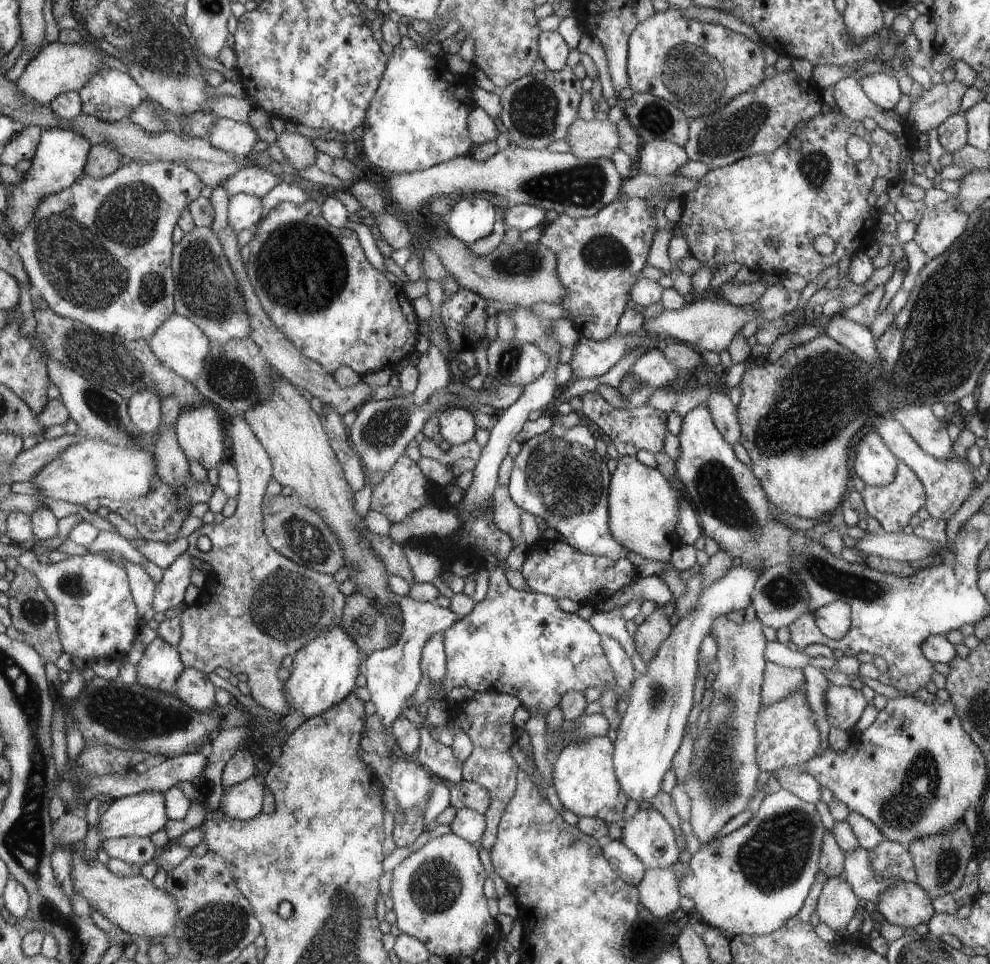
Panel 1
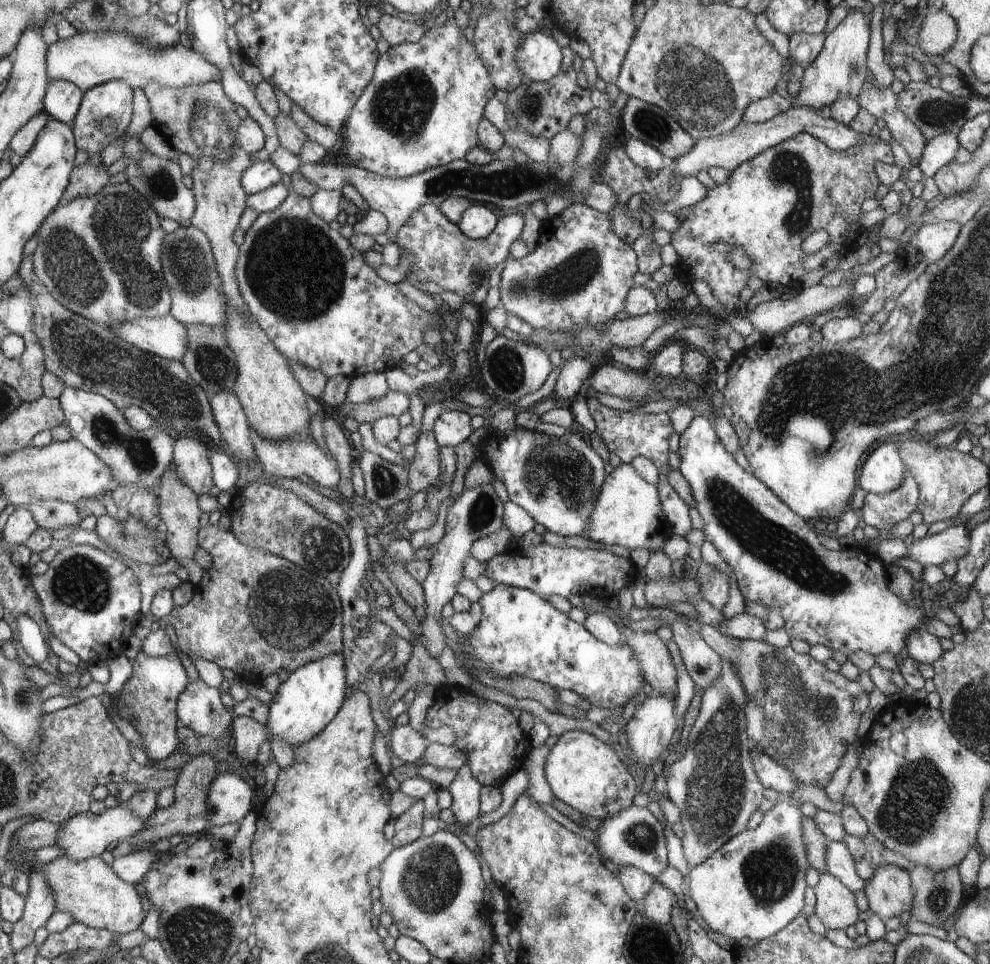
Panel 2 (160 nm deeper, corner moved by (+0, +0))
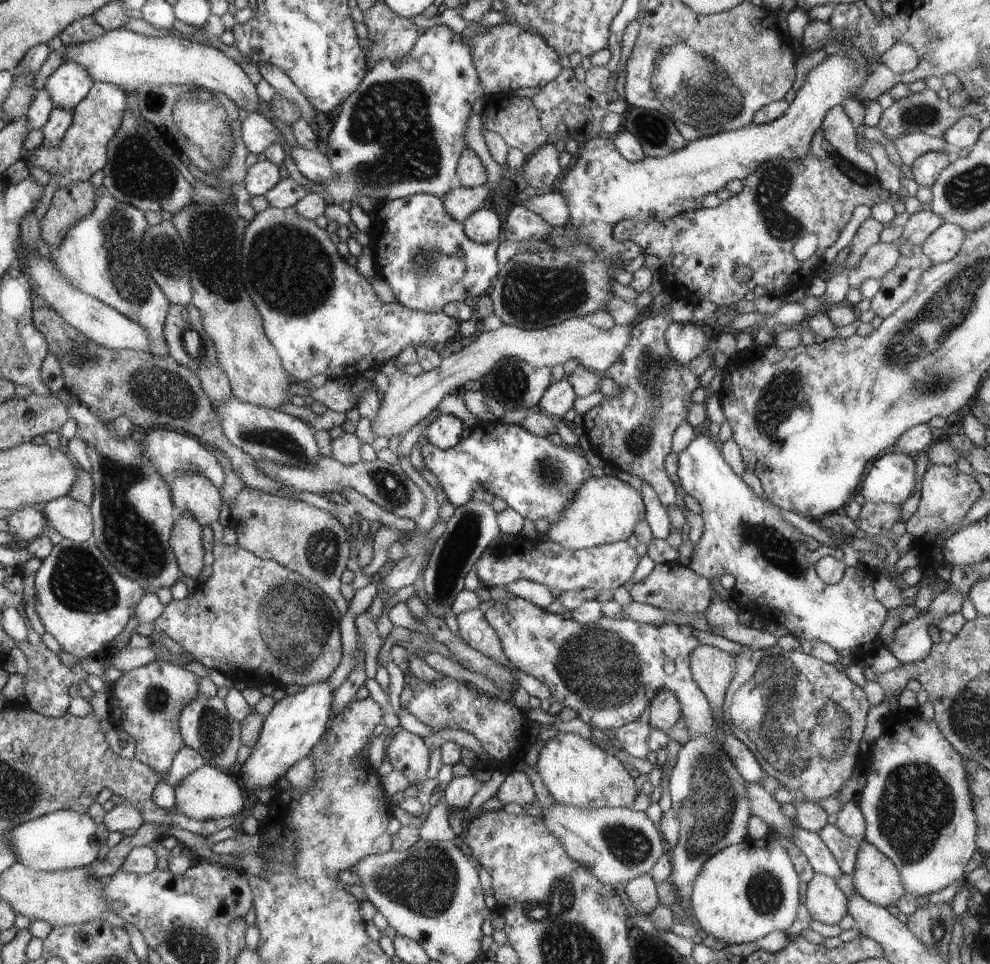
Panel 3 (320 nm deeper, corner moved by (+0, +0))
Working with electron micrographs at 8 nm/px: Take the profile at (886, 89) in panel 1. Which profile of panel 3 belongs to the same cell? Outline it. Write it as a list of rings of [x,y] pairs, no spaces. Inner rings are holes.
[[[924,133],[901,136],[895,139],[893,145],[896,145],[901,162],[908,166],[911,166],[919,156],[932,151],[946,153],[951,163],[959,158],[958,148],[949,145],[942,137],[933,137]]]

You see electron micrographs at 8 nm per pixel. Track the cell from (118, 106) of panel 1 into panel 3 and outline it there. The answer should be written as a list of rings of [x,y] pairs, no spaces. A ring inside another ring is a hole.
[[[96,81],[86,98],[74,108],[74,122],[66,132],[63,142],[57,148],[42,143],[28,152],[28,162],[36,169],[46,170],[50,176],[62,176],[64,183],[88,181],[107,164],[108,146],[122,126],[123,116],[127,112],[127,97],[126,90],[119,85]]]

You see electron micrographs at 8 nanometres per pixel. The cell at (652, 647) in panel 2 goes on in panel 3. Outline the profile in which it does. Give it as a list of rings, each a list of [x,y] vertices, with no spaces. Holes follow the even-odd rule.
[[[658,691],[649,708],[648,724],[652,729],[660,729],[667,734],[681,717],[681,704],[670,691]]]

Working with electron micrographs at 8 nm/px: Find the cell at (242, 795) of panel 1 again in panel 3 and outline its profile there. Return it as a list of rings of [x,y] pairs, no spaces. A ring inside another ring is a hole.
[[[206,763],[175,786],[174,808],[184,817],[195,821],[213,821],[226,818],[244,809],[244,789],[232,774]]]

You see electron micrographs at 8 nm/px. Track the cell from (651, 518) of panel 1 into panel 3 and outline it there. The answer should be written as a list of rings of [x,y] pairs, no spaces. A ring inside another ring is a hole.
[[[592,477],[582,484],[575,498],[567,504],[562,518],[550,523],[550,542],[572,550],[589,549],[616,541],[627,540],[640,519],[644,519],[644,502],[639,492],[618,478]]]

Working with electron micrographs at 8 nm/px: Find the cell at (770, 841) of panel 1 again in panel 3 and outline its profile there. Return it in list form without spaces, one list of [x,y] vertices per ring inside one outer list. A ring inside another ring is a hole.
[[[772,826],[768,833],[759,840],[747,836],[740,843],[728,845],[711,856],[700,869],[694,879],[691,892],[691,909],[696,916],[698,927],[716,940],[721,940],[727,946],[756,941],[774,930],[786,932],[798,916],[800,880],[809,882],[815,875],[808,858],[788,838],[782,836]]]

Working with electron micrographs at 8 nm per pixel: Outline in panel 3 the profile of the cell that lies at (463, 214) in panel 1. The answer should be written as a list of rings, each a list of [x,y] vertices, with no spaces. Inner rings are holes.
[[[478,209],[464,220],[467,235],[481,245],[493,243],[500,236],[500,218],[494,210]]]

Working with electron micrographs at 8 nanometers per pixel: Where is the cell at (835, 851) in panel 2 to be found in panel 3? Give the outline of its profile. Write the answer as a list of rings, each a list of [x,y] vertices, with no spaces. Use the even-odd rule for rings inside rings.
[[[796,827],[793,843],[802,850],[802,854],[808,858],[816,873],[830,875],[834,880],[843,875],[833,854],[828,850],[818,833]]]

